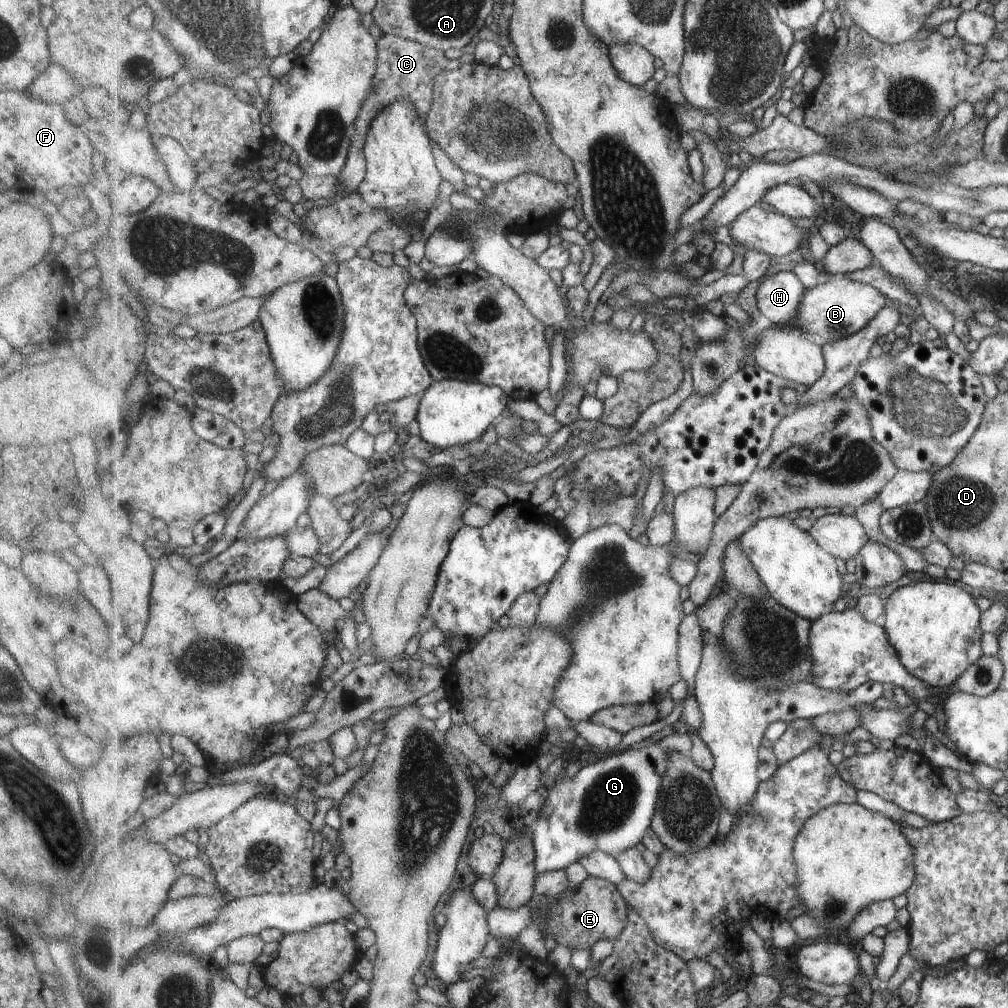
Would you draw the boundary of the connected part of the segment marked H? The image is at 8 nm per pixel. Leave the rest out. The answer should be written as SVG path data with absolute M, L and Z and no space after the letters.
M778 272L761 282L756 292L758 310L772 325L797 329L805 290L795 272Z

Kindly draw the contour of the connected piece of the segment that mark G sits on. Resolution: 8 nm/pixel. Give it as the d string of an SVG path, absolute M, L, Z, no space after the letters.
M647 742L643 748L627 749L610 753L609 756L583 764L575 776L559 776L543 789L545 798L537 826L534 826L531 836L536 849L536 873L554 872L580 862L581 858L589 856L595 850L603 850L617 857L625 850L635 848L647 830L652 829L653 818L659 804L659 794L663 786L663 776L667 774L667 764L672 751L667 751L658 742Z

